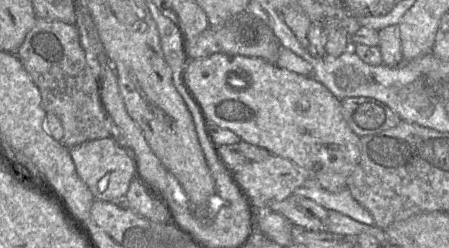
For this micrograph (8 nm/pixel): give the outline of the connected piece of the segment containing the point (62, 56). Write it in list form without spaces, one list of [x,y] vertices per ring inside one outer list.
[[[37,18],[16,52],[39,89],[47,113],[58,116],[64,128],[61,143],[67,148],[85,141],[111,137],[110,122],[100,98],[98,77],[92,73],[75,26]]]

